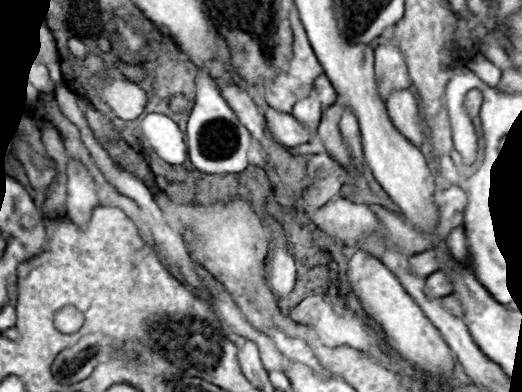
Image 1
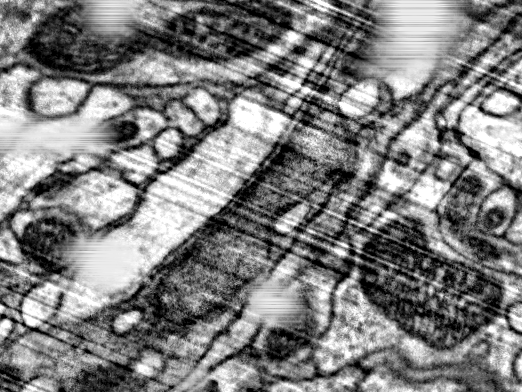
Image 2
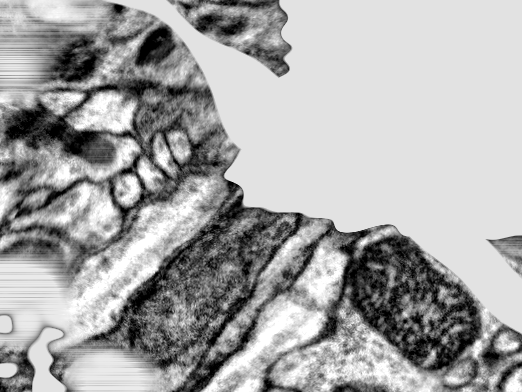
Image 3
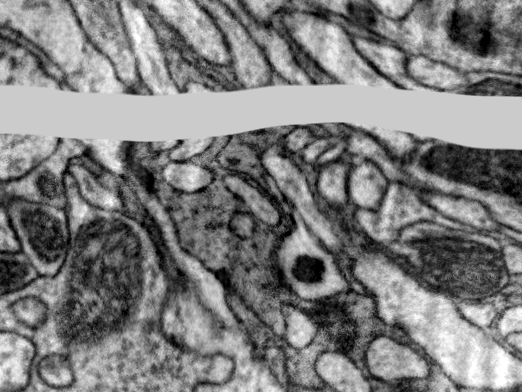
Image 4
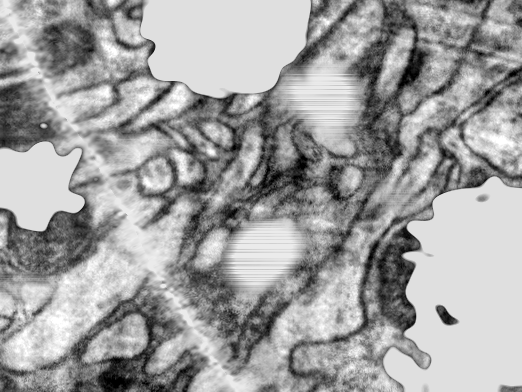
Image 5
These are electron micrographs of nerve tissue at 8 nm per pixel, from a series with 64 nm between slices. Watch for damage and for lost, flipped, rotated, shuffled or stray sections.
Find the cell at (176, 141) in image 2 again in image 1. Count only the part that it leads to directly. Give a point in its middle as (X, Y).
(282, 127)

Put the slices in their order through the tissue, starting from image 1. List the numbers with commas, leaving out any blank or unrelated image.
1, 4, 5, 3, 2

